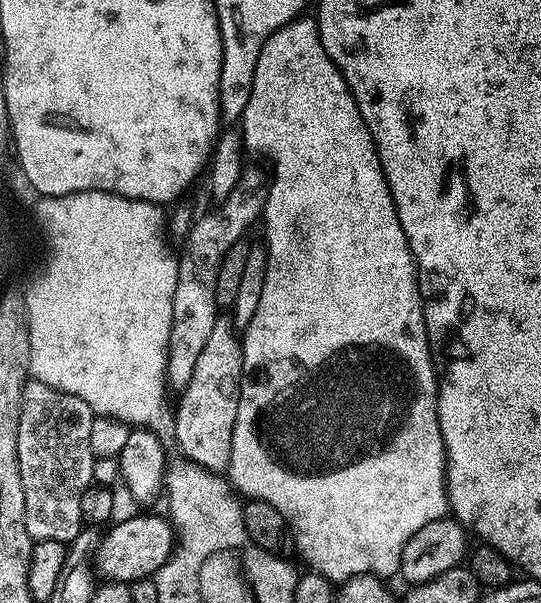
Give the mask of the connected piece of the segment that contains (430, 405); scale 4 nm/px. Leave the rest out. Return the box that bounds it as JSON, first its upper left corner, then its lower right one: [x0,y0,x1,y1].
[226,18,449,582]

